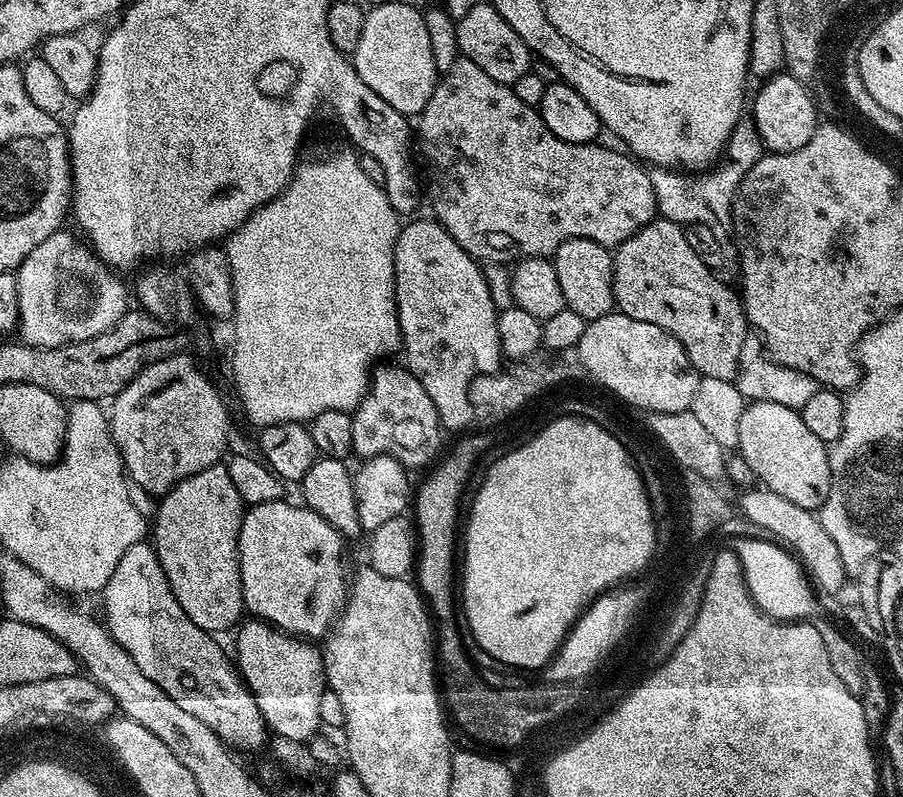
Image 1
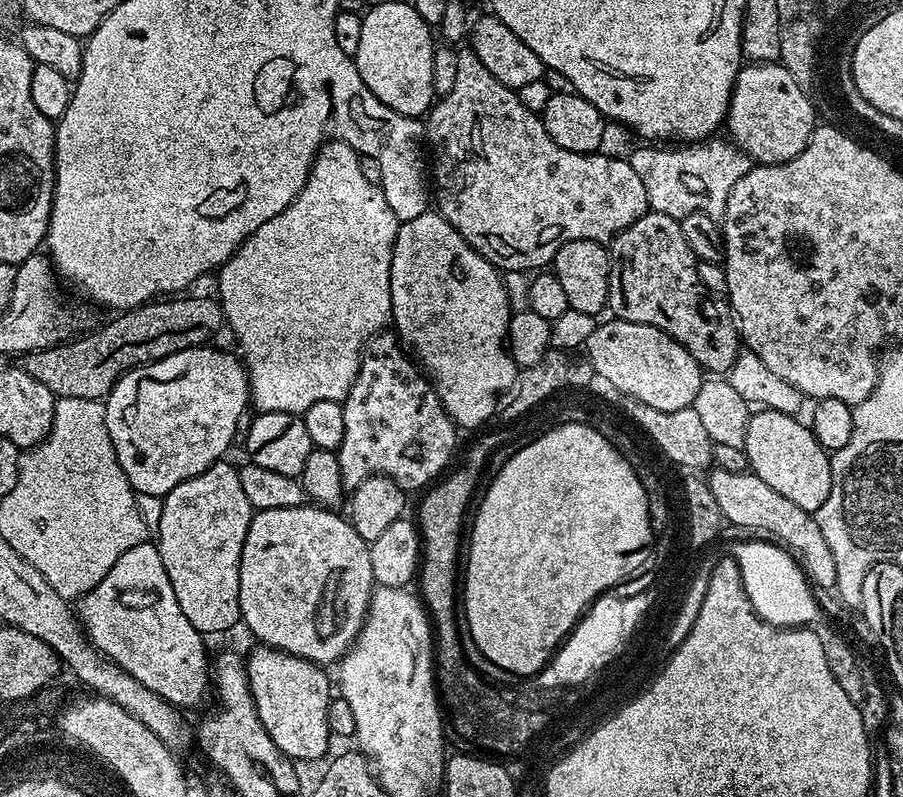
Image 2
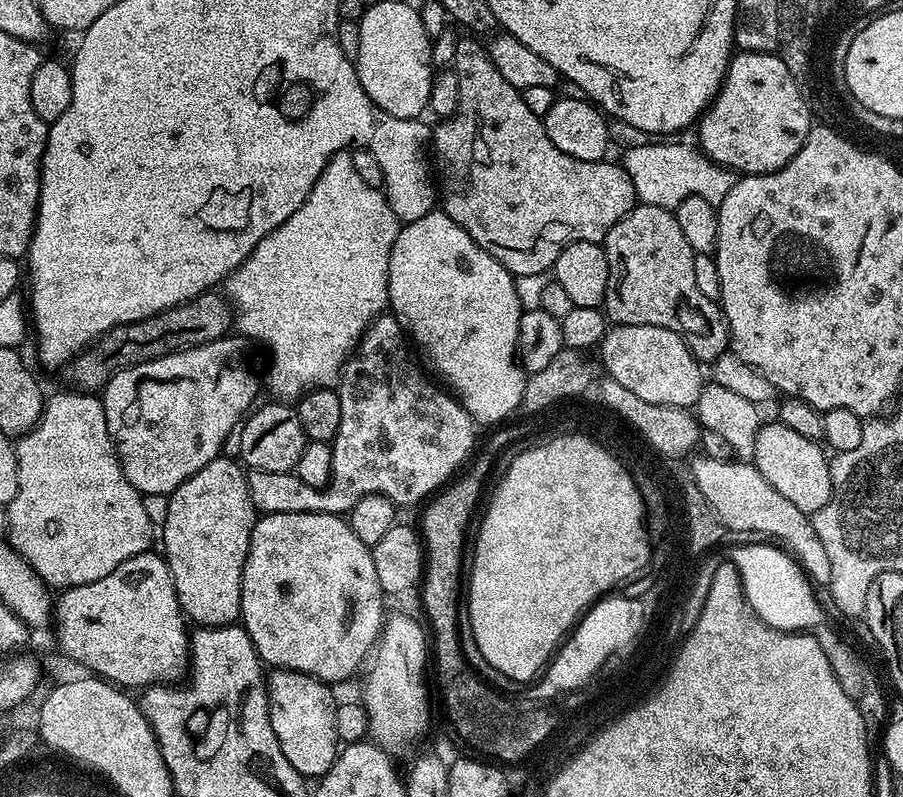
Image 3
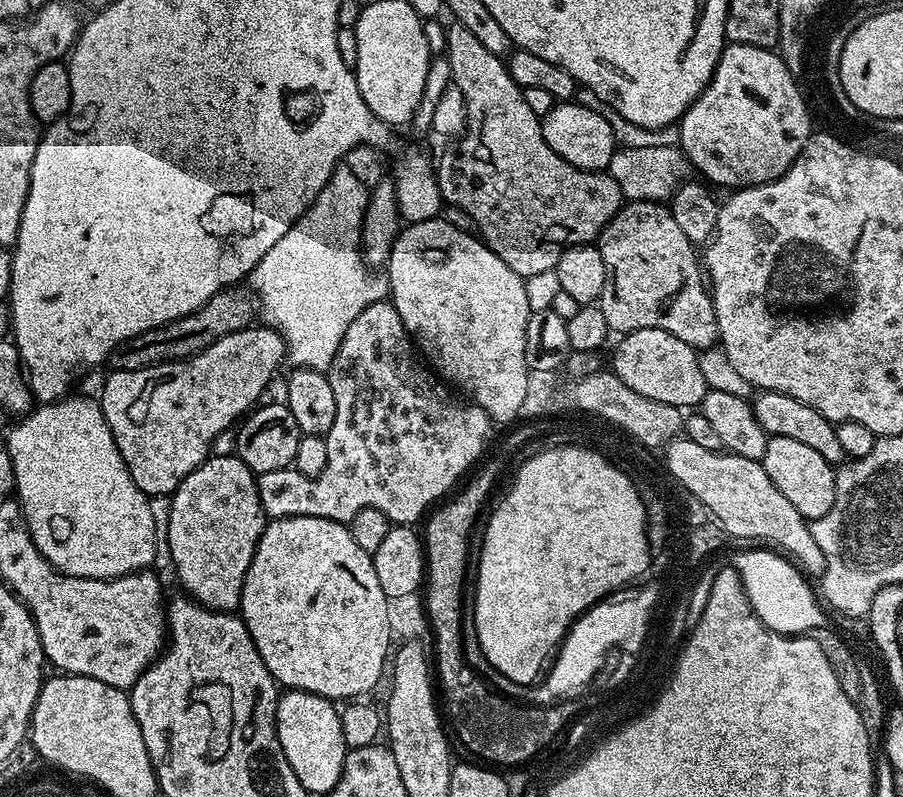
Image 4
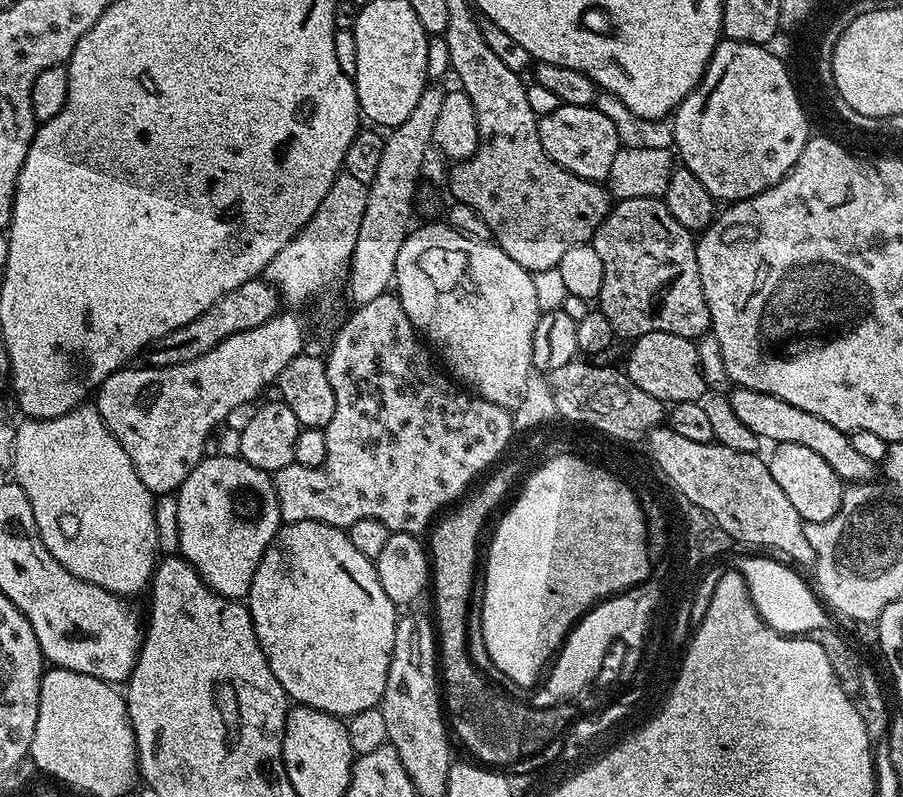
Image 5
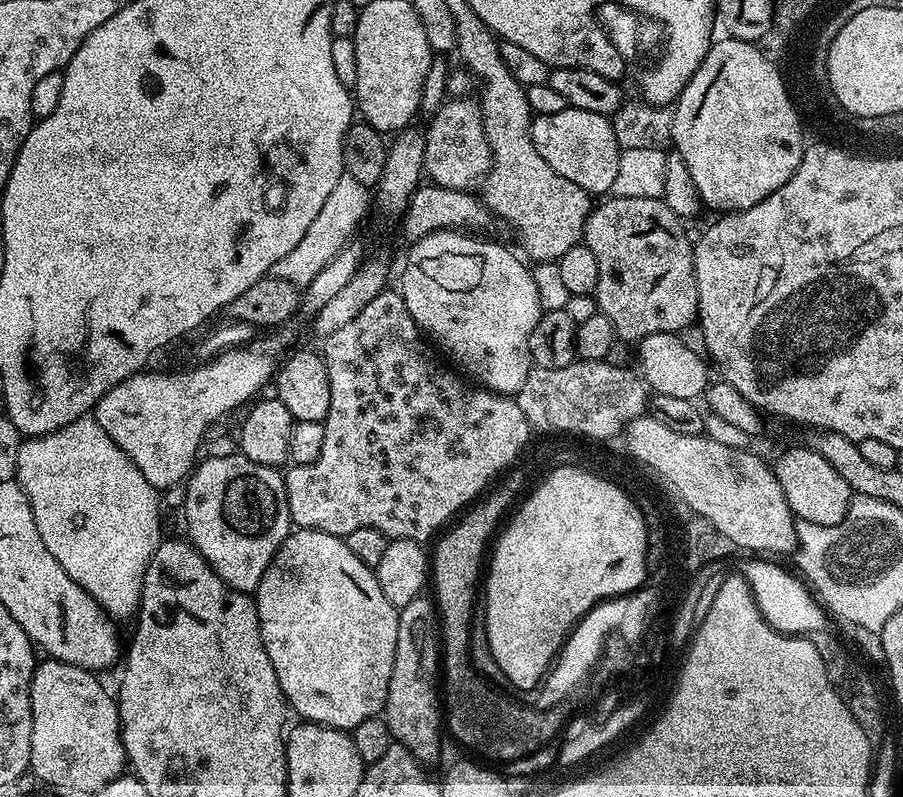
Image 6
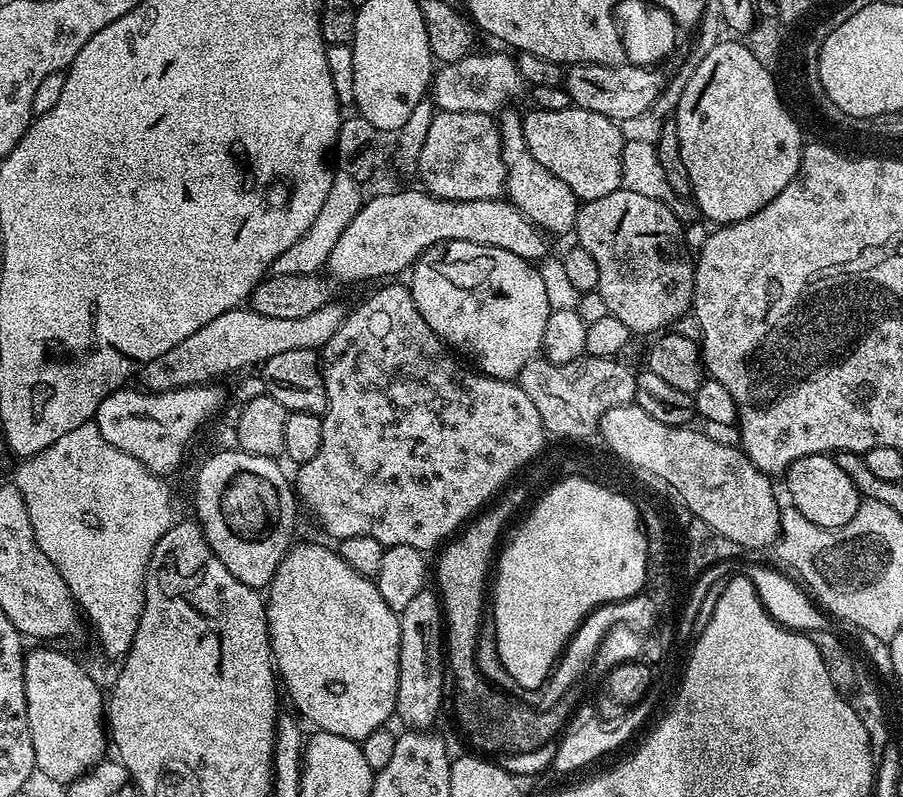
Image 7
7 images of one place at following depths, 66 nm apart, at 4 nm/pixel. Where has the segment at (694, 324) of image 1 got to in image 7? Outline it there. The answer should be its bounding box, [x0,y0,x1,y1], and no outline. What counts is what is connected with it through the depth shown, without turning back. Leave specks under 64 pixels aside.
[574,186,696,337]

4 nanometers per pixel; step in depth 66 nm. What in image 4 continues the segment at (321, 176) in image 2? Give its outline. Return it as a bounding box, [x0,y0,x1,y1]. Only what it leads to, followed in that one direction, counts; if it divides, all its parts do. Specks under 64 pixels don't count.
[250,168,389,373]

